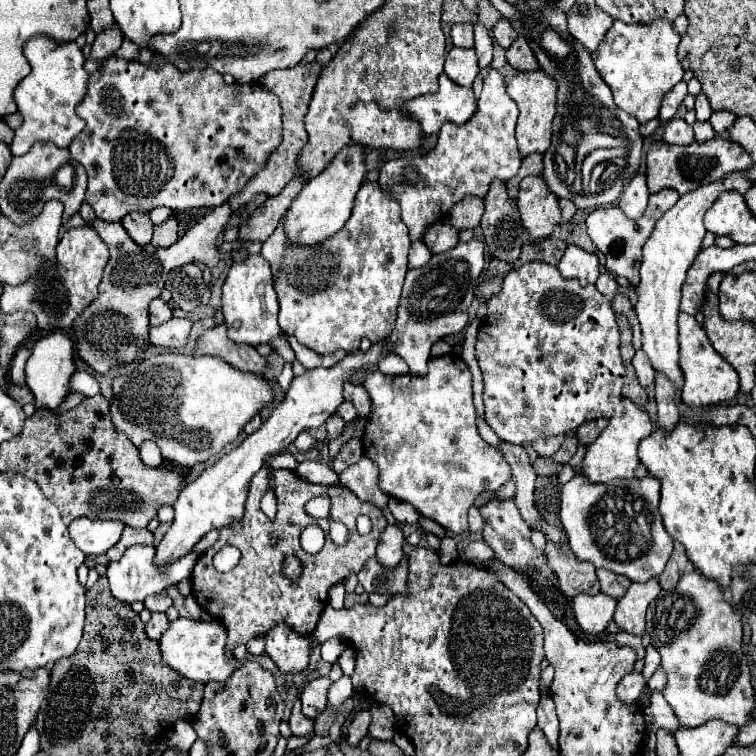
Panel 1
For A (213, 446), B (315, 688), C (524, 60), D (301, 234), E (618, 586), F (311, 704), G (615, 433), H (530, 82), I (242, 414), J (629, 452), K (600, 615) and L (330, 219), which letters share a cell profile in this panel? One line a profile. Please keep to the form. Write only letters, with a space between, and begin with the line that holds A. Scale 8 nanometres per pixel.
A I
B F
C
D L
E
G J
H
K

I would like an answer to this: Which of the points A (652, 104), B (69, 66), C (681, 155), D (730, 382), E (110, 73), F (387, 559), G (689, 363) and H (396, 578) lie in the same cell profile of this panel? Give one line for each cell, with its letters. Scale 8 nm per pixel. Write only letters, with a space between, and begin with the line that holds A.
A
B
C
D G
E
F
H

